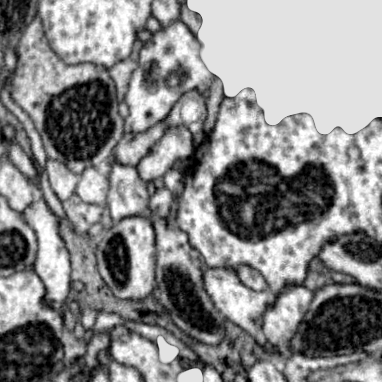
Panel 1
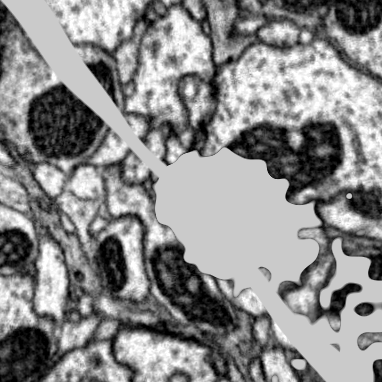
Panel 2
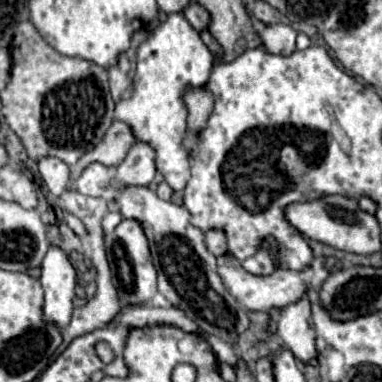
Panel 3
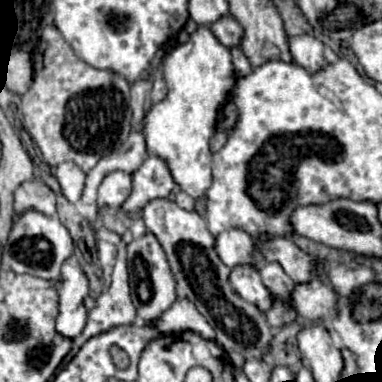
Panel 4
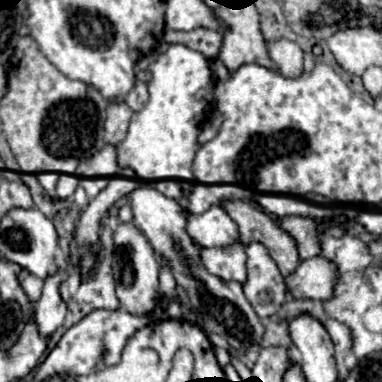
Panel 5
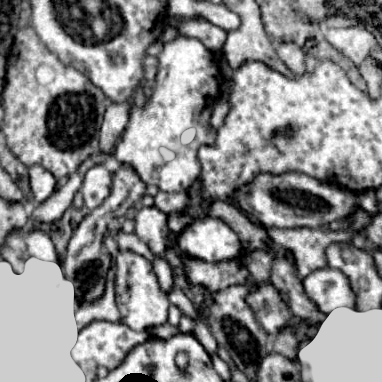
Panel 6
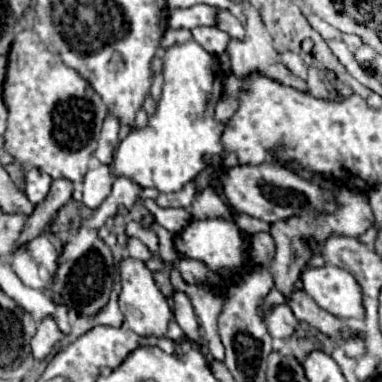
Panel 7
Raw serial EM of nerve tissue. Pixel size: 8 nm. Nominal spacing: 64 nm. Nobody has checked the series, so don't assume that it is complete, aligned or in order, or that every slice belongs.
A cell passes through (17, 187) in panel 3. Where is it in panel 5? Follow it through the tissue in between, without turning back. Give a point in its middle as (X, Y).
(12, 194)

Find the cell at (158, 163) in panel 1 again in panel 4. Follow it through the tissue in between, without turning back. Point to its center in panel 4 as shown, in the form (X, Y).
(152, 181)

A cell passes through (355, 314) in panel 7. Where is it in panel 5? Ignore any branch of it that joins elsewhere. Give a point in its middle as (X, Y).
(317, 278)

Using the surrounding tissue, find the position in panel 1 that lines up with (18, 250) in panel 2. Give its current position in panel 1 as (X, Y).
(19, 256)

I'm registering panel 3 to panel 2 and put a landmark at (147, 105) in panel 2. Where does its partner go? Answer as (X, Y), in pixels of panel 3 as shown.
(144, 108)

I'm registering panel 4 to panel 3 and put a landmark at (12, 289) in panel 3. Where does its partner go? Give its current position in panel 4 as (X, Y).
(30, 291)

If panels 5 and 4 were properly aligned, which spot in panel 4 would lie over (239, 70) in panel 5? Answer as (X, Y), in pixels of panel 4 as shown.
(263, 69)

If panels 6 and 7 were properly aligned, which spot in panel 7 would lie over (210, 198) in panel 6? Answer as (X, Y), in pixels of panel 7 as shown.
(210, 198)

